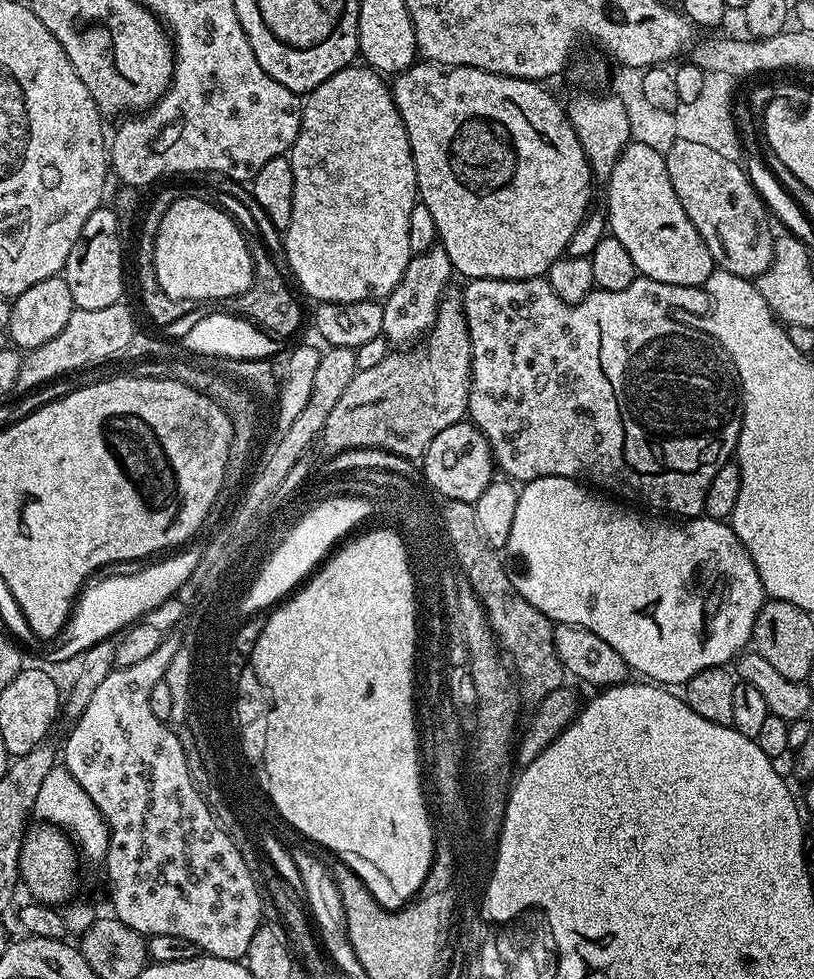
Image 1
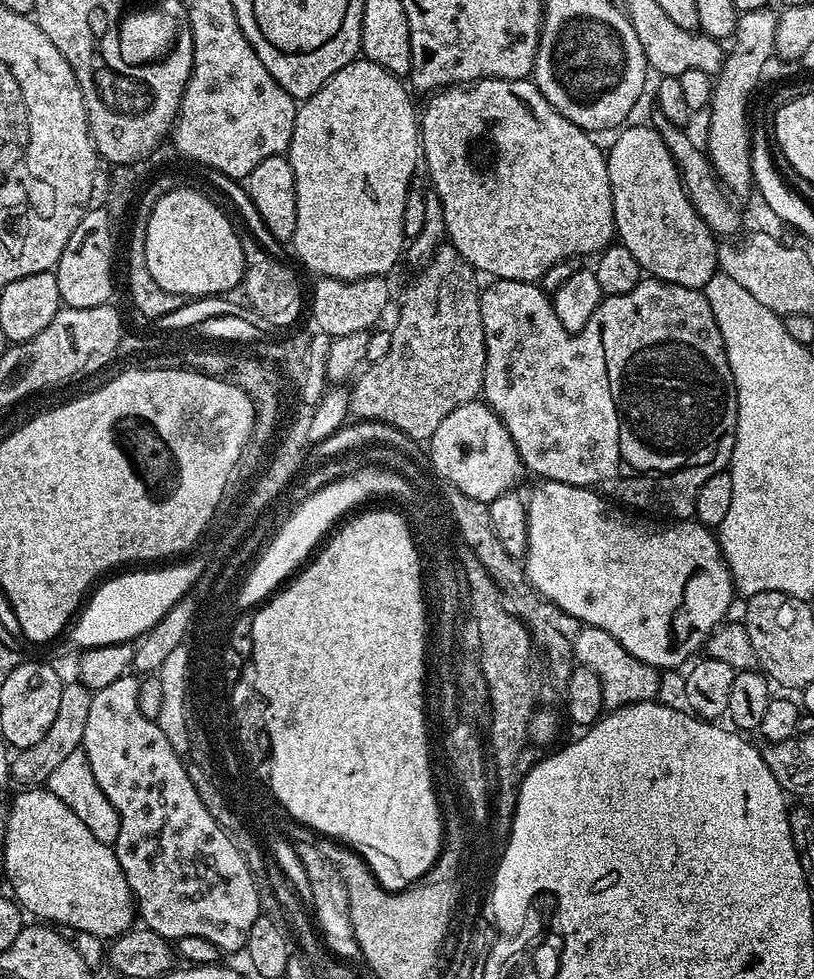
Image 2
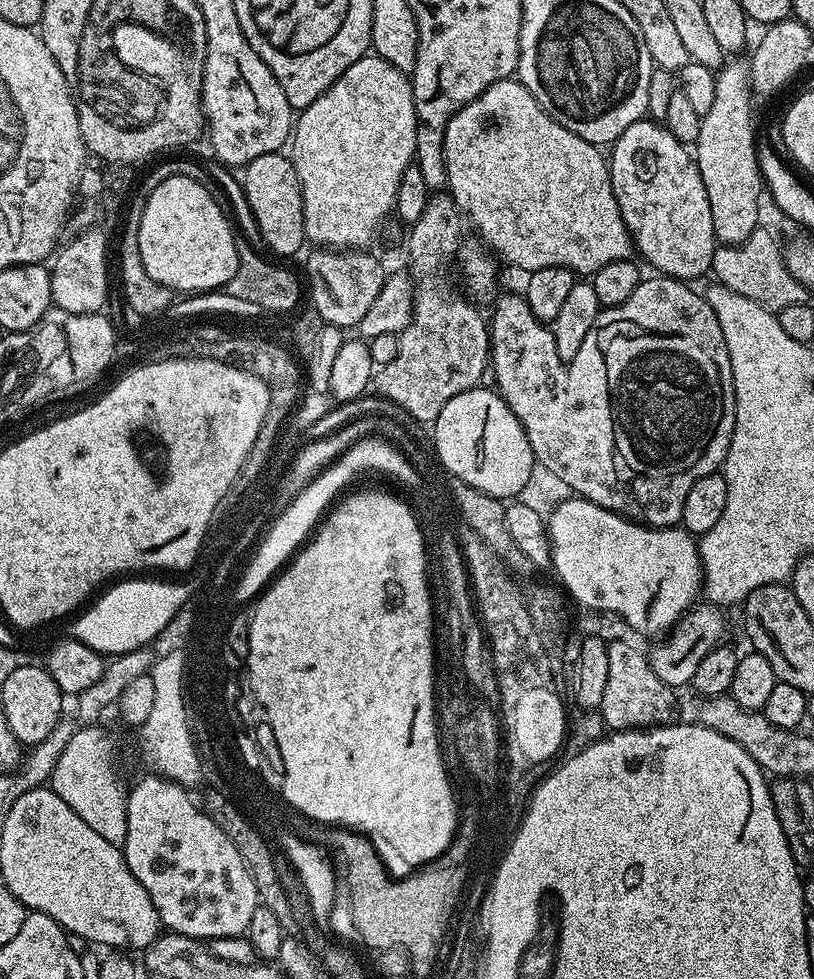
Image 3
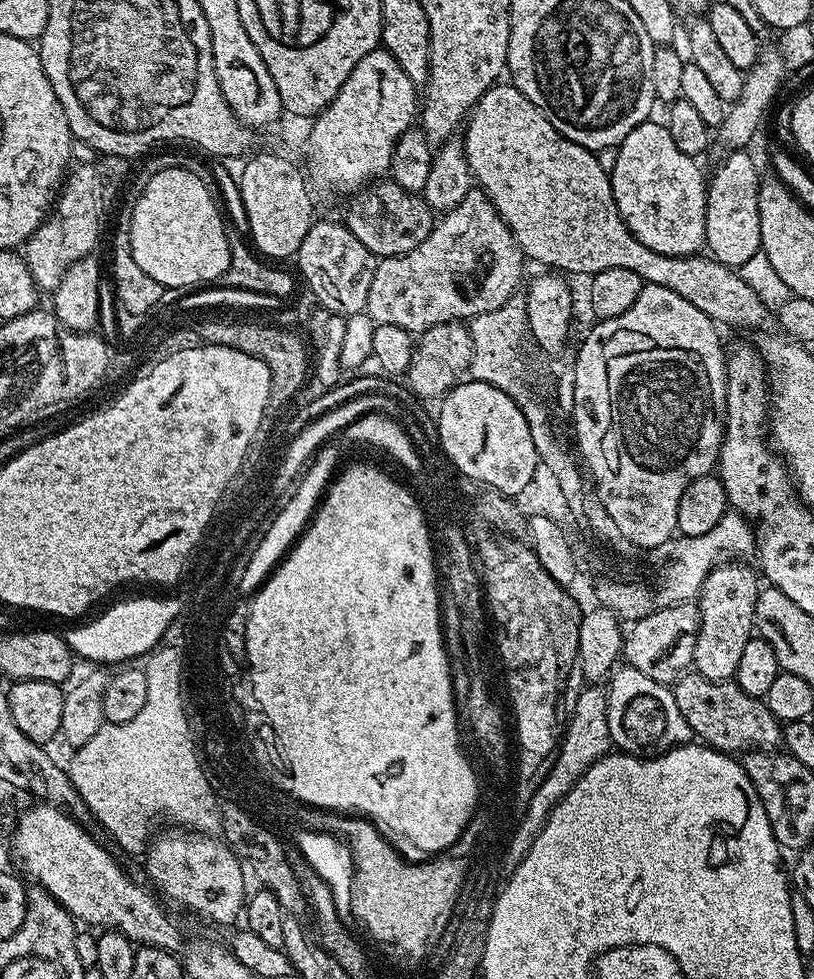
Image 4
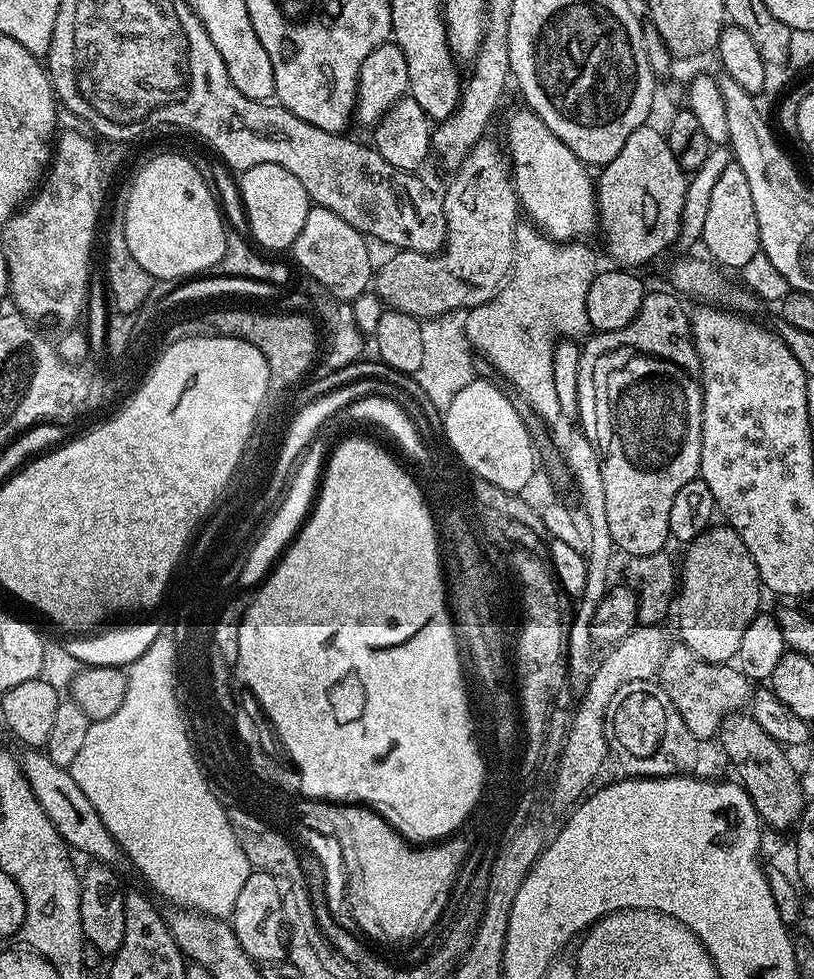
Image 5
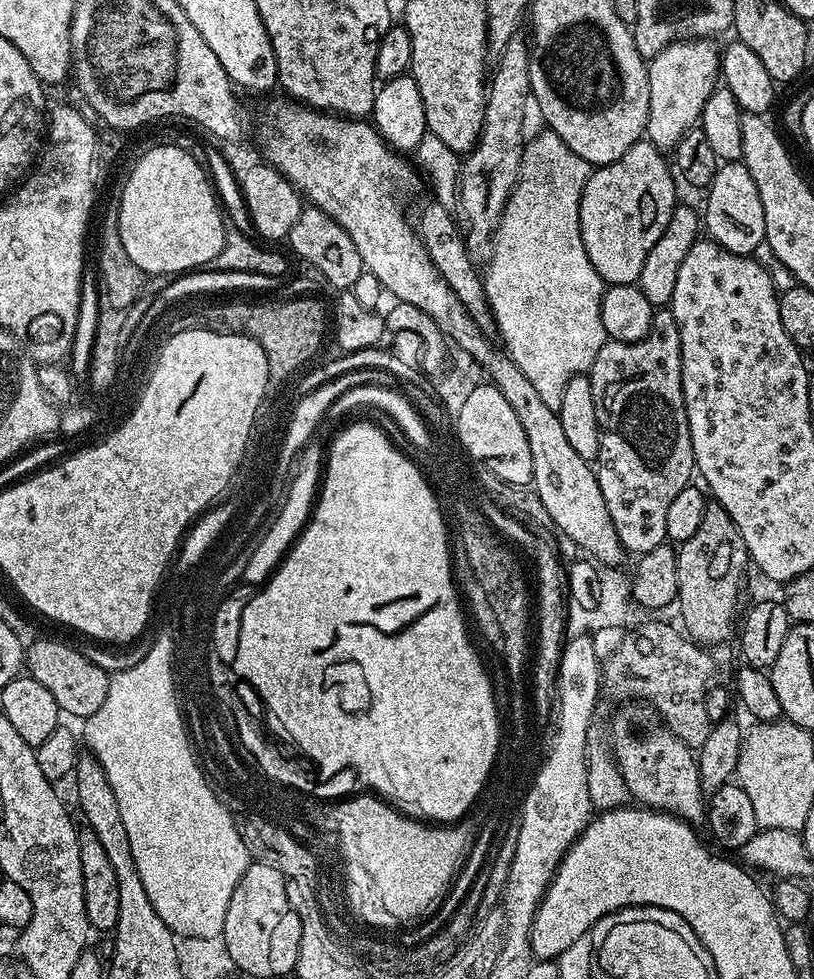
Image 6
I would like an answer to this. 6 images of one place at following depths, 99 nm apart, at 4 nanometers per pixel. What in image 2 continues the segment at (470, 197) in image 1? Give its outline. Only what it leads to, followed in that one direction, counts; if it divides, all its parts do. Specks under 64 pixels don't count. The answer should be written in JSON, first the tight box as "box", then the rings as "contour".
{"box":[418,79,616,281],"contour":[[[531,79],[523,80],[477,80],[471,86],[453,86],[437,91],[427,97],[428,105],[422,108],[418,116],[420,126],[420,147],[423,167],[428,167],[430,186],[442,202],[444,230],[450,243],[470,262],[477,273],[488,275],[497,280],[539,281],[558,262],[569,258],[591,257],[599,254],[613,243],[616,236],[614,202],[610,190],[610,174],[605,149],[595,144],[593,137],[584,129],[574,126],[536,89]]]}

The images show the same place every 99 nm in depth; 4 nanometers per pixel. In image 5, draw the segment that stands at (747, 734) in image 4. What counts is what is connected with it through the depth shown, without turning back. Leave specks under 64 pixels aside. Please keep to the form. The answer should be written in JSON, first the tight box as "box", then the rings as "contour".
{"box":[658,642,754,742],"contour":[[[683,642],[671,645],[668,657],[659,672],[658,683],[664,688],[670,702],[674,702],[678,714],[682,714],[682,718],[690,726],[690,734],[694,734],[701,742],[707,742],[711,736],[713,739],[719,733],[725,716],[747,709],[751,705],[754,691],[753,681],[749,680],[739,667],[731,663],[706,662],[695,656]]]}

